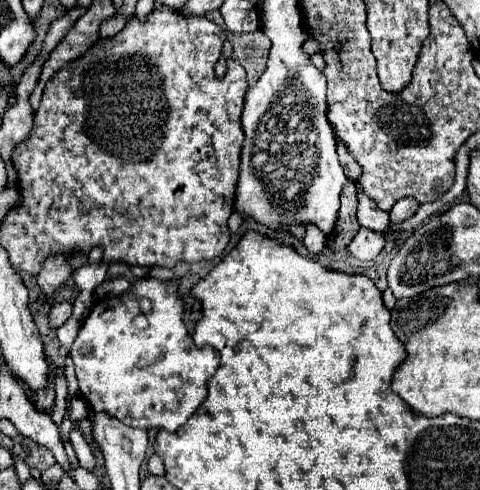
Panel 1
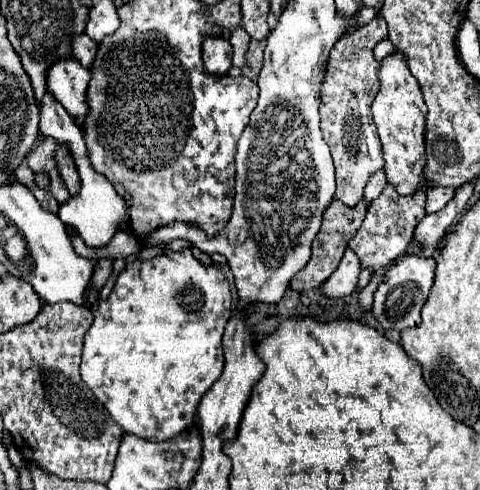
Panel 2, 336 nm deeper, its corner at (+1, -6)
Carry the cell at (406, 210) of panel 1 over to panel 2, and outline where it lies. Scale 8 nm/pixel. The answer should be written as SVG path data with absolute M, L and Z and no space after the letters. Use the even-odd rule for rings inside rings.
M430 187L426 199L426 213L440 211L454 197L454 191L454 187Z

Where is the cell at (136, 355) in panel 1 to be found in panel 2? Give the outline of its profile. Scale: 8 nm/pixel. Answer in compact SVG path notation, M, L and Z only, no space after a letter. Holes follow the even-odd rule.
M190 249L166 251L146 261L136 259L120 271L112 293L94 311L94 323L84 337L82 381L126 433L168 441L190 427L202 395L222 373L222 333L230 313L232 295L224 273L214 265L202 265Z

